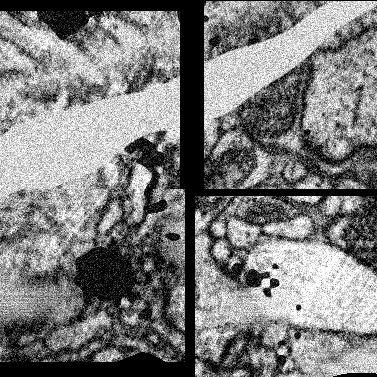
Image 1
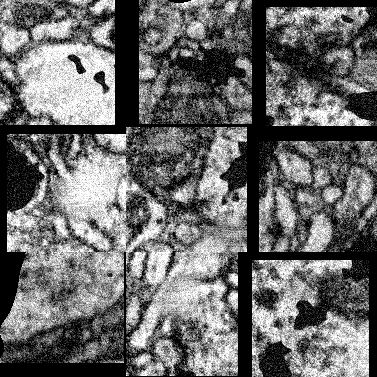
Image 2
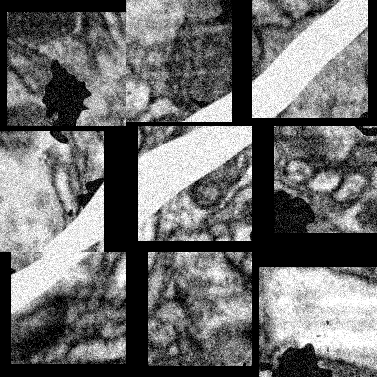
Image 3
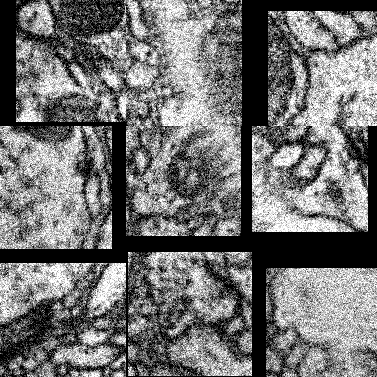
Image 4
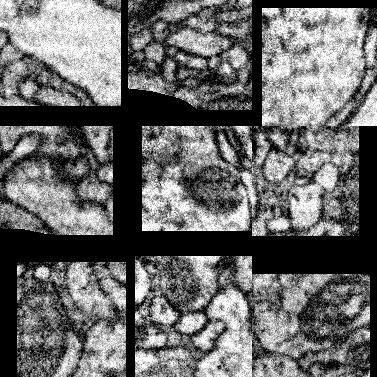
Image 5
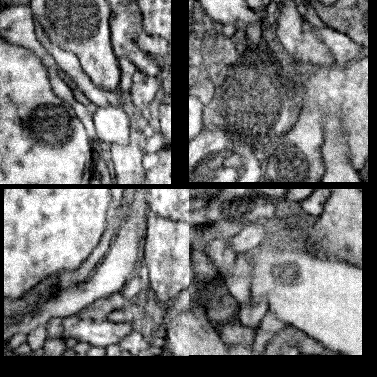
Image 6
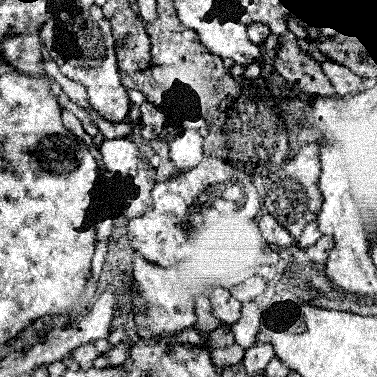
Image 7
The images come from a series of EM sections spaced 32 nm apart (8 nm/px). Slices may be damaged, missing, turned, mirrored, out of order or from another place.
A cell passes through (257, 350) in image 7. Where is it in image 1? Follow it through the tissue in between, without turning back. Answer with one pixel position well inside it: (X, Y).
(276, 334)

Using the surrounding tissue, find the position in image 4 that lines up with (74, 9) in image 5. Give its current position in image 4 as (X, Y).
(348, 275)

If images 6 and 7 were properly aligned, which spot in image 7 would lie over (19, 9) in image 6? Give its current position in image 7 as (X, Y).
(27, 39)

